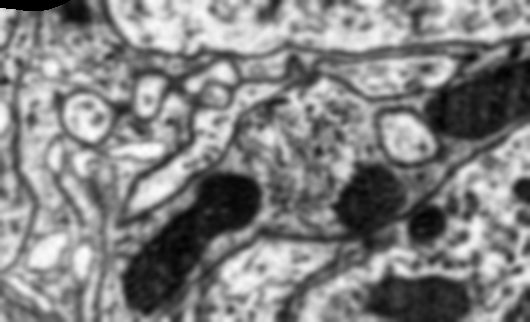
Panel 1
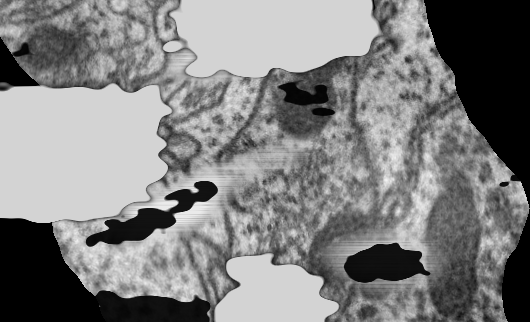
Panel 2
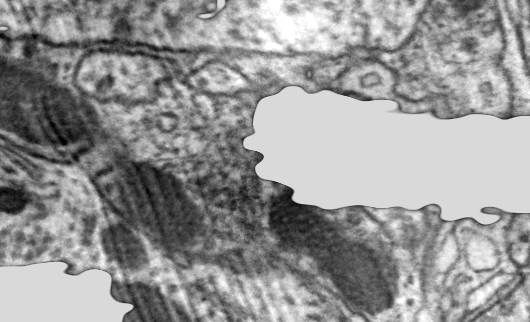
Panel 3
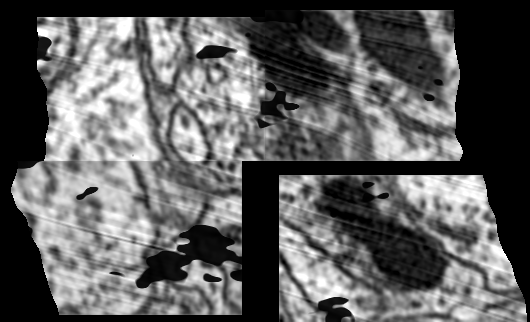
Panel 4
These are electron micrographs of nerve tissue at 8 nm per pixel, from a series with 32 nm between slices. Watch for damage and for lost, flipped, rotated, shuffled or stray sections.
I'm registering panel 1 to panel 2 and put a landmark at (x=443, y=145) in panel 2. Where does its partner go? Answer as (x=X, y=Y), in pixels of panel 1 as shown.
(x=325, y=307)

